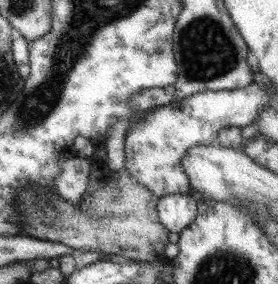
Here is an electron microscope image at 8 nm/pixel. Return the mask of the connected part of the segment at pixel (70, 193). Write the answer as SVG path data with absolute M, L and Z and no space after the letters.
M61 157L59 158L59 175L55 175L55 190L63 200L77 204L81 201L87 183L89 183L91 158Z

